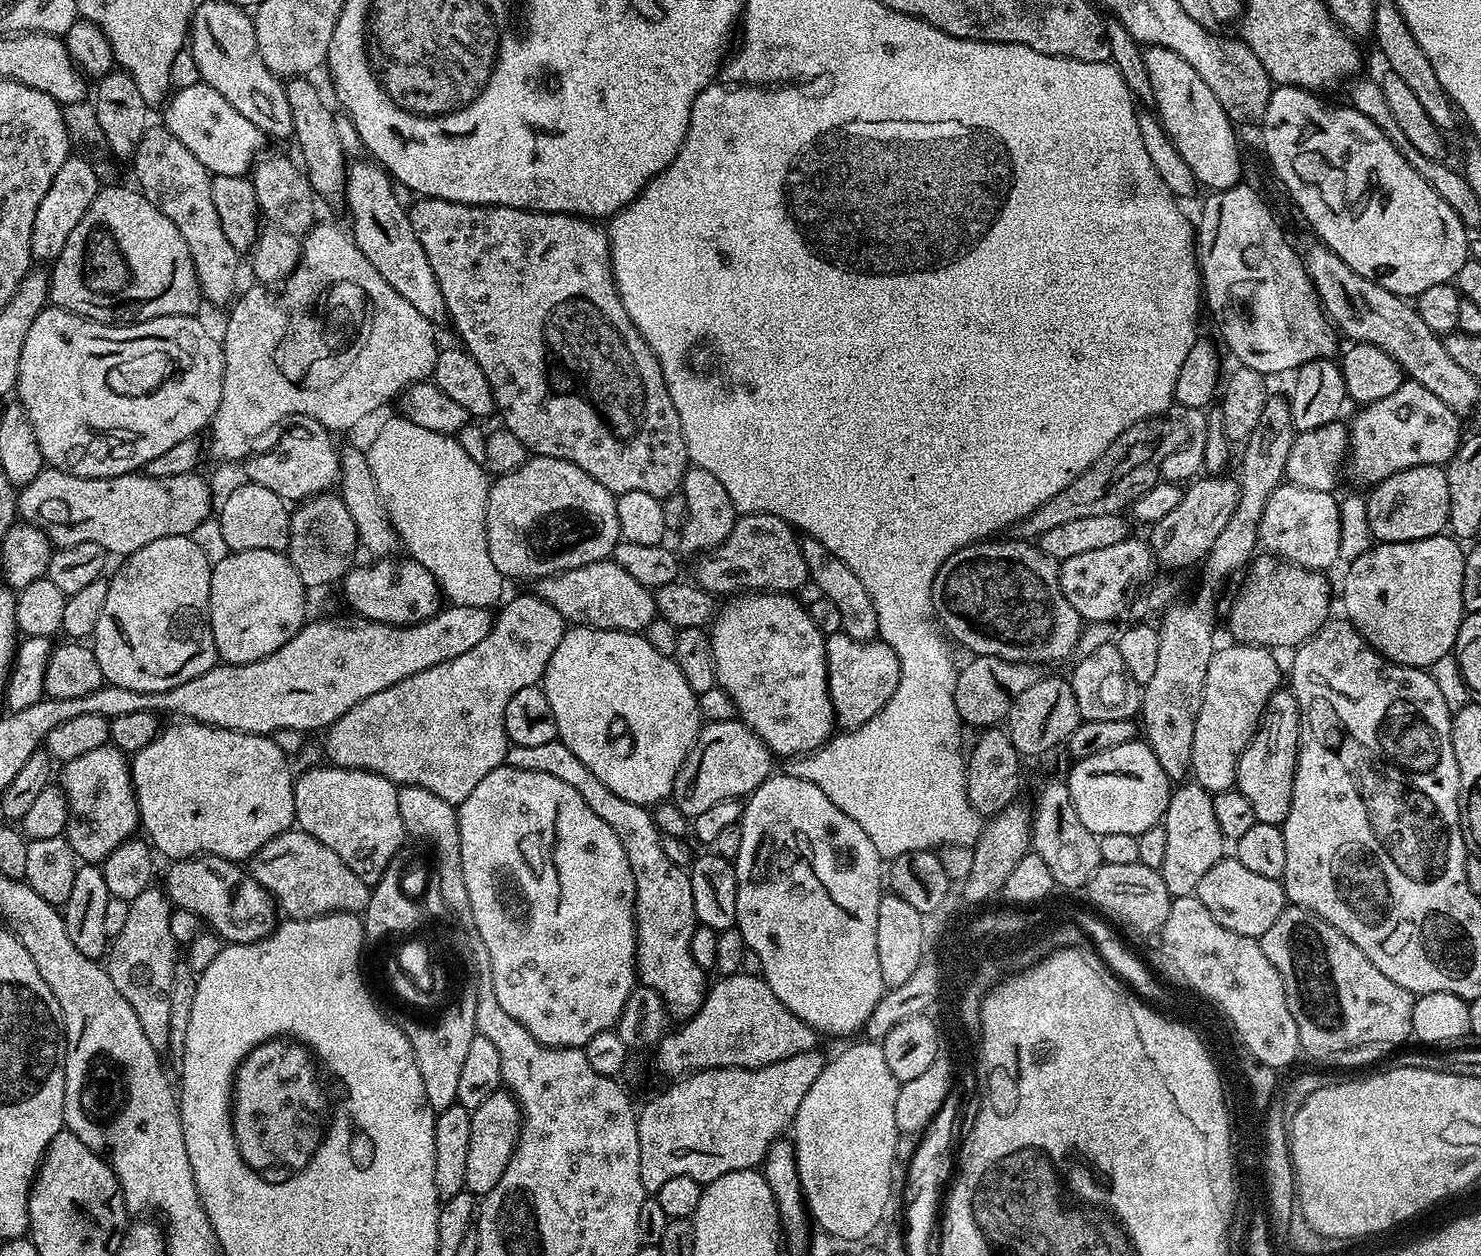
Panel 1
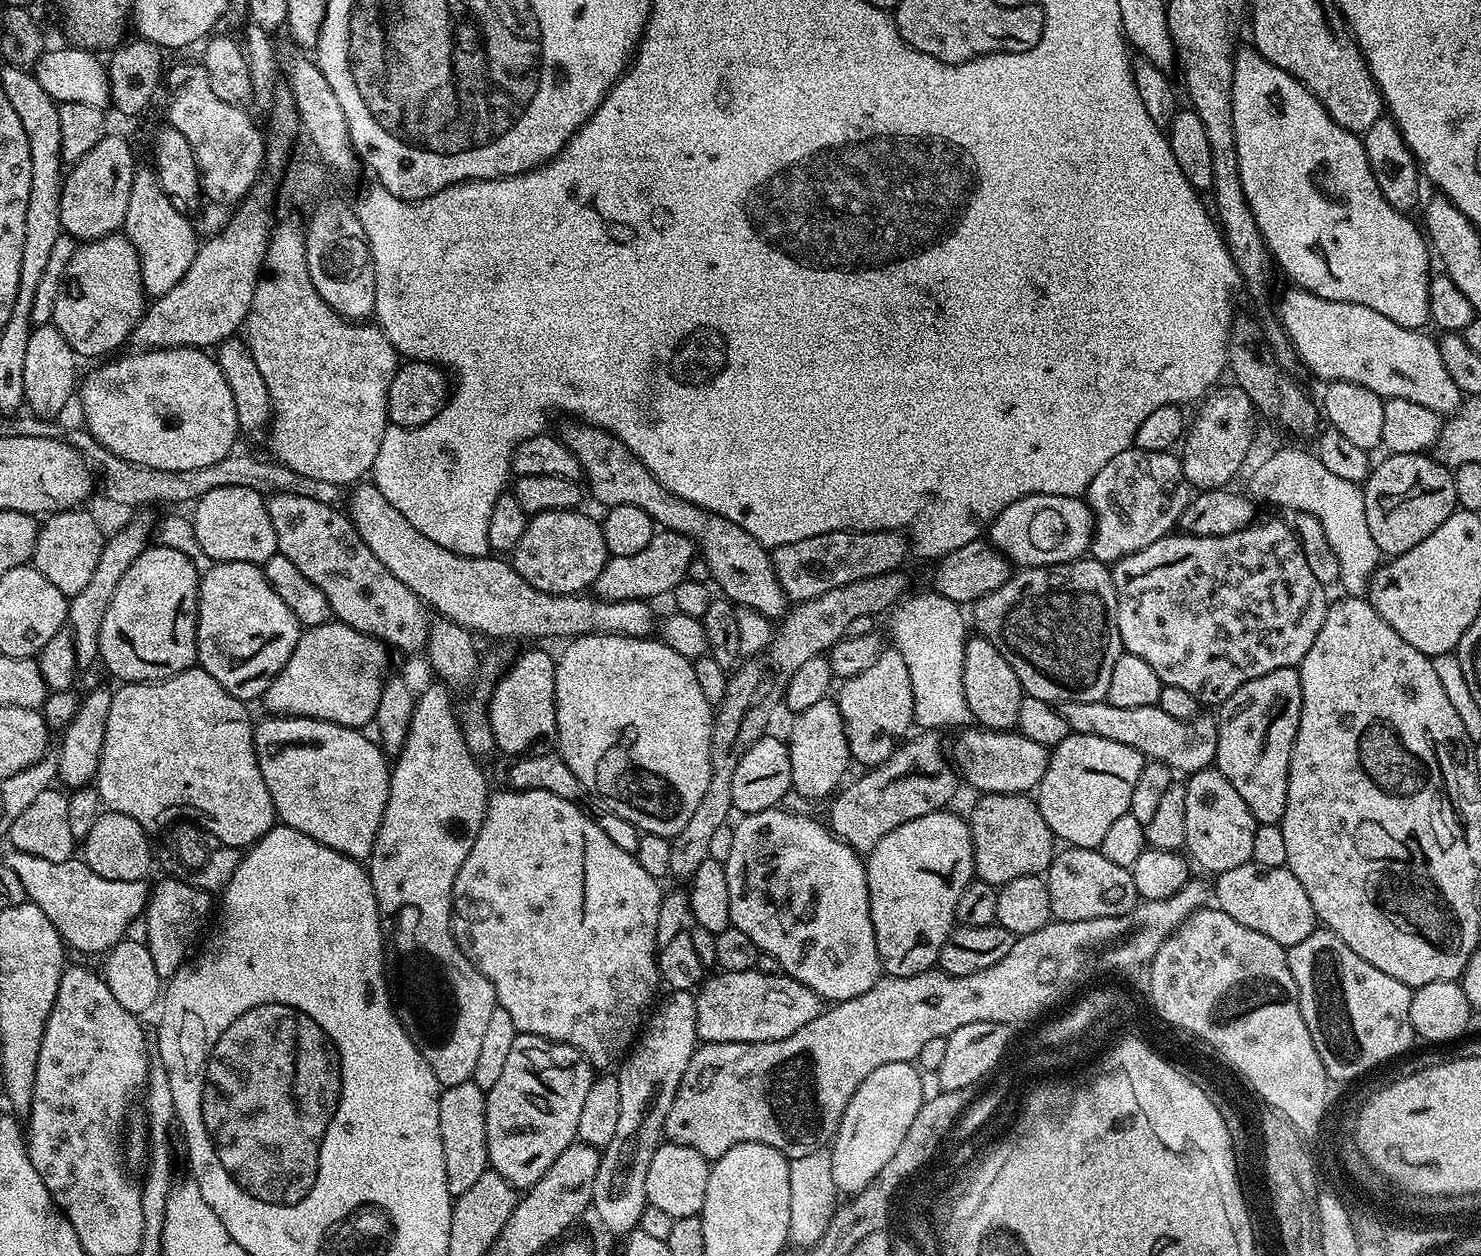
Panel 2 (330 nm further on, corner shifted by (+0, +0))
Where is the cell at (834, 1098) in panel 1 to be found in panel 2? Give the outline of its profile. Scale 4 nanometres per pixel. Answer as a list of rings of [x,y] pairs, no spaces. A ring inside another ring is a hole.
[[[890,1062],[886,1066],[878,1066],[878,1070],[874,1070],[874,1074],[867,1076],[862,1086],[854,1090],[854,1098],[850,1098],[842,1114],[842,1122],[838,1126],[836,1135],[832,1137],[830,1145],[832,1153],[830,1170],[834,1170],[834,1182],[841,1193],[855,1194],[862,1191],[897,1152],[902,1138],[906,1135],[906,1130],[913,1123],[918,1108],[924,1102],[920,1074],[921,1069],[915,1063]]]

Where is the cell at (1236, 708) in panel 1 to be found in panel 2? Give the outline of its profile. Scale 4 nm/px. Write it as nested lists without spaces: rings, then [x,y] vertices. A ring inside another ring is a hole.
[[[1107,700],[1098,702],[1070,702],[1062,711],[1069,729],[1075,734],[1098,738],[1110,738],[1110,742],[1122,742],[1122,746],[1134,746],[1148,760],[1158,760],[1177,773],[1191,774],[1209,767],[1215,761],[1218,750],[1218,724],[1207,714],[1194,720],[1170,718],[1166,710],[1157,705],[1114,706]]]

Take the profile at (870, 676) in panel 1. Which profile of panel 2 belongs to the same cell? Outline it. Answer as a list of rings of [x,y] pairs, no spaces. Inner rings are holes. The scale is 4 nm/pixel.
[[[828,698],[822,702],[814,702],[814,706],[802,710],[793,720],[796,721],[792,724],[792,733],[786,736],[792,788],[808,800],[831,797],[845,783],[844,775],[847,774],[848,764],[852,760],[839,703],[832,701],[831,704],[831,699]]]

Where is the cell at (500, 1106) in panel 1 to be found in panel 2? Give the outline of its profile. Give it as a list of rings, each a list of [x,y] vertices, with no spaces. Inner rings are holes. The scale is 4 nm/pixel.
[[[525,1032],[516,1035],[498,1082],[486,1089],[486,1150],[491,1171],[502,1174],[517,1190],[533,1188],[554,1166],[554,1158],[577,1139],[578,1118],[593,1079],[592,1065],[574,1046]]]

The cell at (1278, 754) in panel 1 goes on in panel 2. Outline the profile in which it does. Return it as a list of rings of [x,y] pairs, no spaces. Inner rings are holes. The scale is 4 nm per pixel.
[[[1279,668],[1246,682],[1219,705],[1215,768],[1250,806],[1257,825],[1279,824],[1286,814],[1290,754],[1302,710],[1302,686],[1296,668]]]

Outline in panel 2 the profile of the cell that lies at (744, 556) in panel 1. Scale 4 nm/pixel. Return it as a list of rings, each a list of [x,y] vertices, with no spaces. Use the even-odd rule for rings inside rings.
[[[901,531],[827,532],[773,548],[770,555],[782,590],[789,601],[799,602],[826,594],[826,590],[834,590],[834,586],[846,586],[862,578],[897,571],[907,552],[910,552],[910,544]]]

